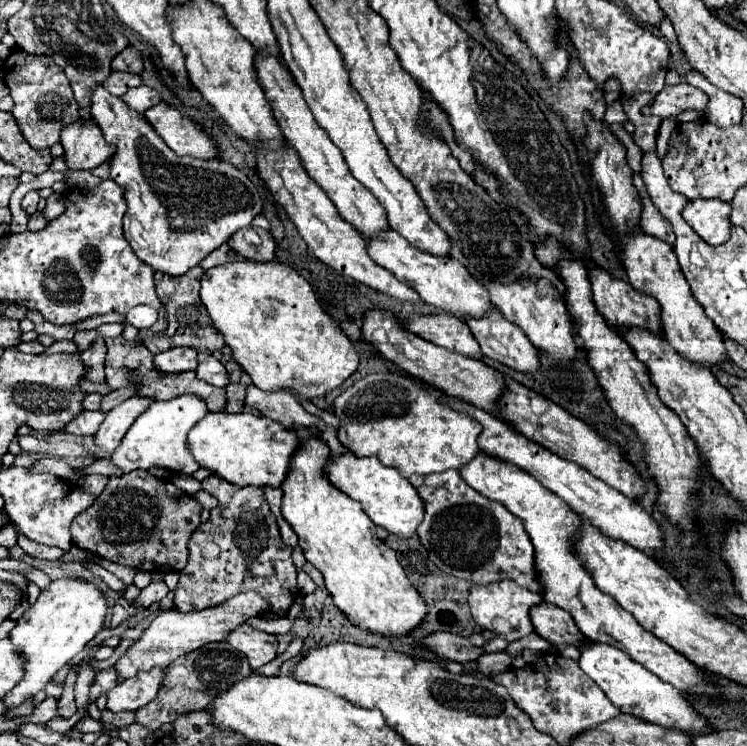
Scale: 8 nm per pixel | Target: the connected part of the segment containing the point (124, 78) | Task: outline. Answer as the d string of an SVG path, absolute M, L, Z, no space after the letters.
M111 72L109 78L103 82L103 86L113 94L113 96L123 96L129 88L139 86L141 76L131 74L131 72Z

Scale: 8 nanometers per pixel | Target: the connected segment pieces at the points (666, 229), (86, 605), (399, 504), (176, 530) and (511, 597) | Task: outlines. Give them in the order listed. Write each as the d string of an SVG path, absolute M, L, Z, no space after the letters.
M639 174L635 176L635 186L641 190L641 194L643 194L643 204L645 204L643 214L641 214L641 230L643 230L645 234L657 238L657 240L663 240L663 242L673 245L673 242L676 240L675 234L673 234L673 228L657 214L657 210L653 210L653 204L651 204L651 200L649 200L647 192L645 192L645 184L643 184L643 180L641 180Z
M77 578L53 580L37 598L37 602L17 620L9 634L11 644L23 656L23 678L17 686L1 700L5 712L19 708L39 690L47 688L55 672L67 666L83 648L93 640L93 636L103 628L105 620L105 598L95 584L87 584Z
M345 452L345 454L335 454L331 458L327 476L333 486L337 486L349 498L361 502L365 514L377 526L385 528L389 534L399 538L409 538L417 532L425 514L425 502L421 500L417 490L409 484L409 480L403 478L395 468L383 466L377 458L355 458L351 452Z
M135 470L129 474L109 478L105 490L95 498L95 502L85 512L81 512L81 516L73 520L71 536L75 546L93 552L101 558L107 558L115 564L123 564L147 572L169 570L169 568L181 572L187 564L187 556L189 556L187 542L191 538L191 532L201 524L199 514L201 514L201 504L193 496L181 492L167 480L159 480L147 470Z
M501 580L487 586L473 586L469 592L469 608L473 620L493 634L505 638L507 642L515 642L519 638L525 638L533 632L533 624L529 620L529 608L533 604L539 604L543 598L539 594L529 592L527 588L519 588L513 580Z

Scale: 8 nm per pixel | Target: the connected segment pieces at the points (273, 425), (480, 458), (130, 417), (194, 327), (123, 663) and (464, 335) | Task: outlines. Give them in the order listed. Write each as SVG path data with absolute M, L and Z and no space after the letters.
M207 412L199 424L195 424L187 436L187 448L201 468L221 476L235 486L281 486L285 480L289 458L297 448L297 436L293 430L283 428L279 422L267 416L255 414L229 414Z
M479 452L459 472L461 478L469 486L473 486L479 494L487 496L489 500L501 502L503 506L507 506L507 510L511 510L515 516L523 520L525 530L535 546L535 558L537 558L535 568L545 588L543 598L567 610L587 640L597 640L621 648L635 662L643 664L647 670L657 674L663 682L673 684L679 692L713 696L715 690L699 676L695 666L685 656L681 656L669 644L665 644L663 640L641 628L641 624L633 618L633 614L623 610L609 594L603 594L595 586L589 572L581 566L579 558L569 550L569 540L571 540L569 536L573 536L579 520L577 514L559 496L549 492L539 480L535 480L521 468L513 466L511 462L489 456L485 452Z
M133 396L133 398L125 400L123 404L115 406L113 410L109 410L101 428L97 430L97 436L93 436L95 444L105 452L113 452L119 446L125 432L129 430L129 426L135 422L135 418L141 412L145 412L145 408L149 404L151 404L151 398Z
M223 244L221 248L213 250L201 264L197 264L197 268L191 268L189 272L185 272L183 276L177 276L177 278L169 278L161 272L155 274L155 286L157 286L157 294L161 294L161 302L167 306L167 312L169 312L169 330L165 332L163 338L151 338L151 340L145 340L145 346L153 352L153 354L159 354L163 350L169 350L171 346L189 346L189 348L195 348L197 352L207 352L207 354L213 354L213 352L219 352L223 350L225 346L225 340L223 336L213 328L211 320L209 320L209 314L207 310L203 308L201 300L199 300L199 278L201 274L211 268L211 266L217 266L217 264L223 264L223 262L235 262L235 260L243 260L237 252L233 252L227 244Z
M245 592L229 598L227 602L205 608L201 612L177 612L177 610L163 610L149 628L143 630L143 634L125 650L123 658L117 660L113 666L117 672L117 680L125 680L129 676L135 676L141 670L151 670L151 668L167 668L175 658L201 648L207 642L219 642L225 640L227 632L233 630L235 626L243 624L249 616L259 616L265 610L269 610L267 600L263 600L257 592Z
M413 314L407 320L407 328L415 332L417 336L443 346L451 352L471 356L475 360L483 358L483 352L471 334L469 326L465 320L451 316L451 314L437 314L437 316L423 316L423 314Z

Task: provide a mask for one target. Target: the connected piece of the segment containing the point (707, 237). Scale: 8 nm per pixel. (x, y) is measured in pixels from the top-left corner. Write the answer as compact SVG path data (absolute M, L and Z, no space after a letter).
M691 200L683 208L685 222L709 244L717 246L729 240L731 220L729 220L729 202L723 200Z

